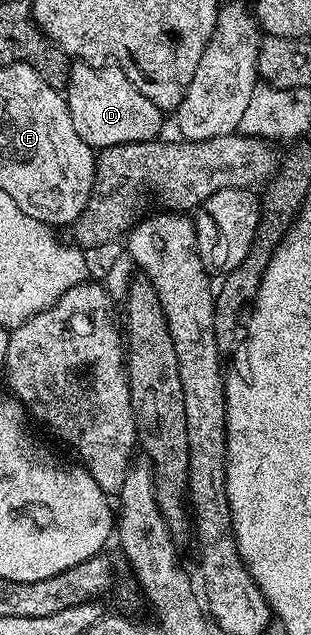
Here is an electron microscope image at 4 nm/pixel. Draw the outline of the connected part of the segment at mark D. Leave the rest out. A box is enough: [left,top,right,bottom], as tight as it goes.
[66,61,165,148]

